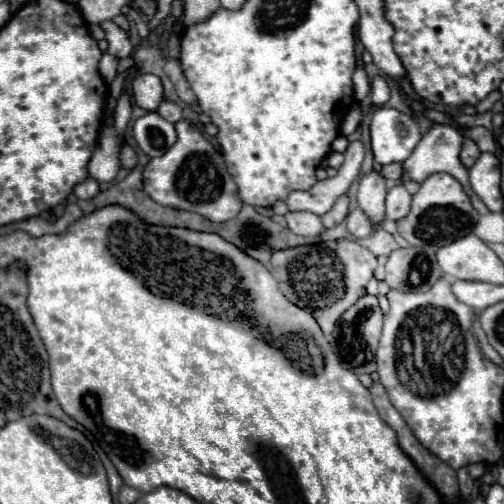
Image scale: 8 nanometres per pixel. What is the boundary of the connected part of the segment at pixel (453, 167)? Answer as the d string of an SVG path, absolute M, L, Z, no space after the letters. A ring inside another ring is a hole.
M433 125L433 127L425 133L425 137L421 139L421 145L417 145L417 149L413 151L413 155L411 155L407 161L403 161L403 177L401 177L401 181L417 181L417 183L423 183L429 175L445 171L445 173L453 175L453 177L465 187L465 191L469 193L469 197L471 197L471 201L473 201L473 207L475 207L481 215L485 215L487 209L485 209L483 201L469 189L467 169L465 169L465 167L461 165L461 161L459 161L461 141L463 141L463 135L461 135L457 129L453 129L453 127L449 127L449 125Z

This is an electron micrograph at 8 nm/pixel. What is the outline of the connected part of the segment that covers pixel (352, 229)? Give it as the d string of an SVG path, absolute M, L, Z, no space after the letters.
M353 209L347 215L347 231L351 233L351 237L355 239L363 239L371 235L371 225L369 225L369 217L365 217L365 213L361 213L361 209Z

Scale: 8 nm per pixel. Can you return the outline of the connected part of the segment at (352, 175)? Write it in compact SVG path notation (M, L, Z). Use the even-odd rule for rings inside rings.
M351 141L349 149L345 151L345 163L339 167L337 175L327 177L325 181L317 181L309 191L293 191L287 197L289 211L309 211L315 215L325 215L359 177L363 155L363 143Z

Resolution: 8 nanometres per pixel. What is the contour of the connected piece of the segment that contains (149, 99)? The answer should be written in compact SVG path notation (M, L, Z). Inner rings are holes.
M139 73L133 79L133 99L139 107L147 111L157 111L159 103L163 101L161 79L151 73Z

